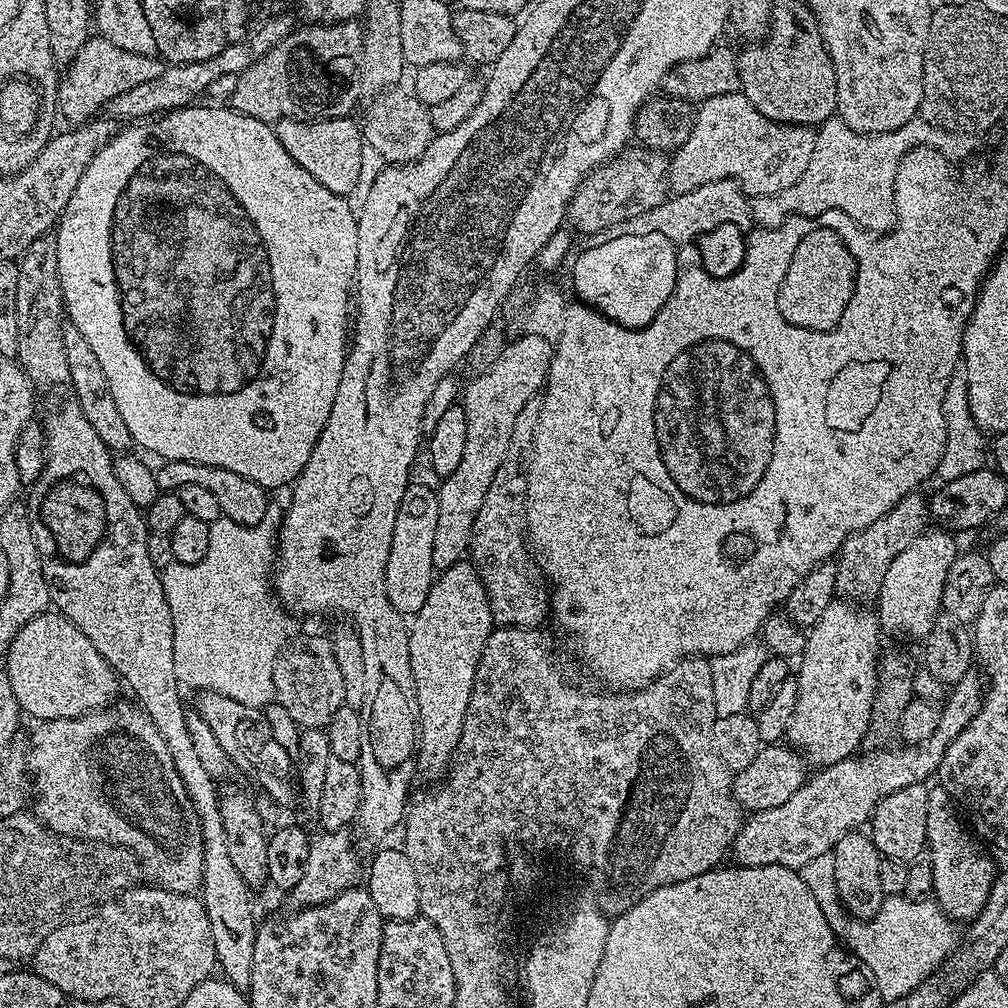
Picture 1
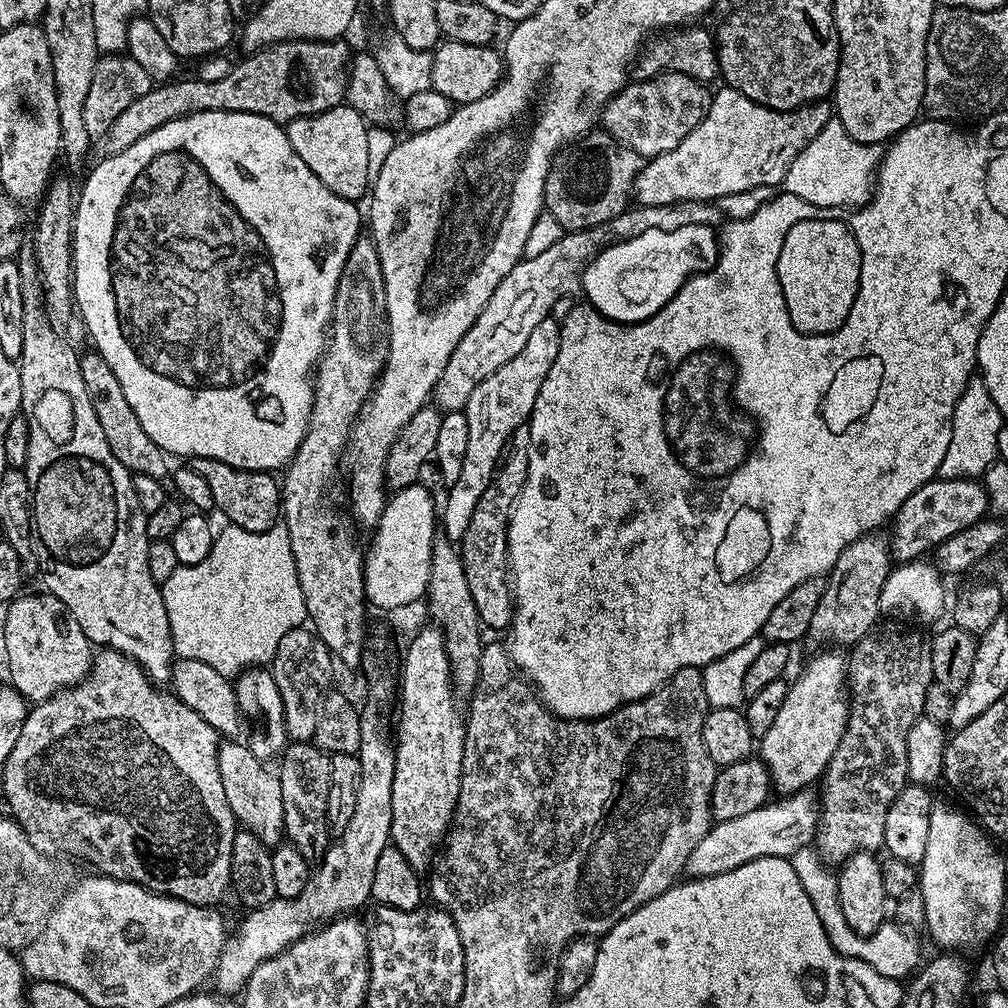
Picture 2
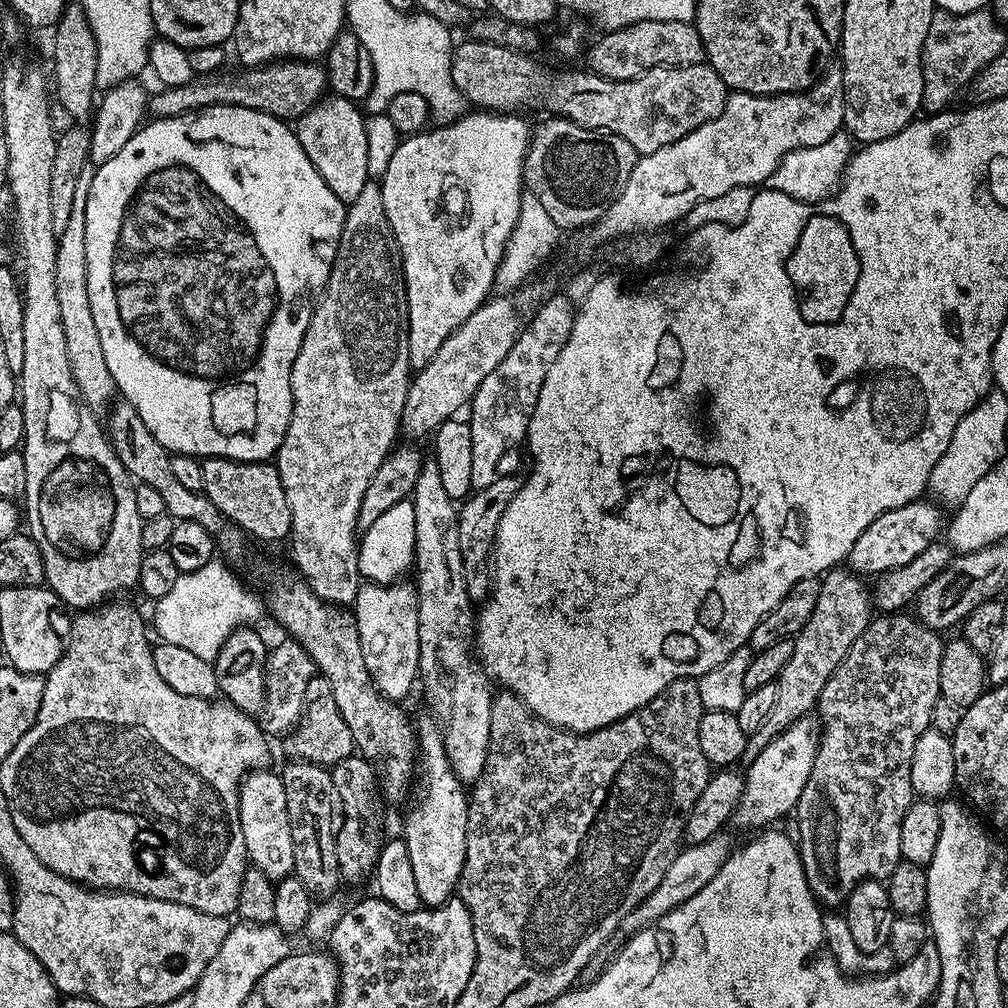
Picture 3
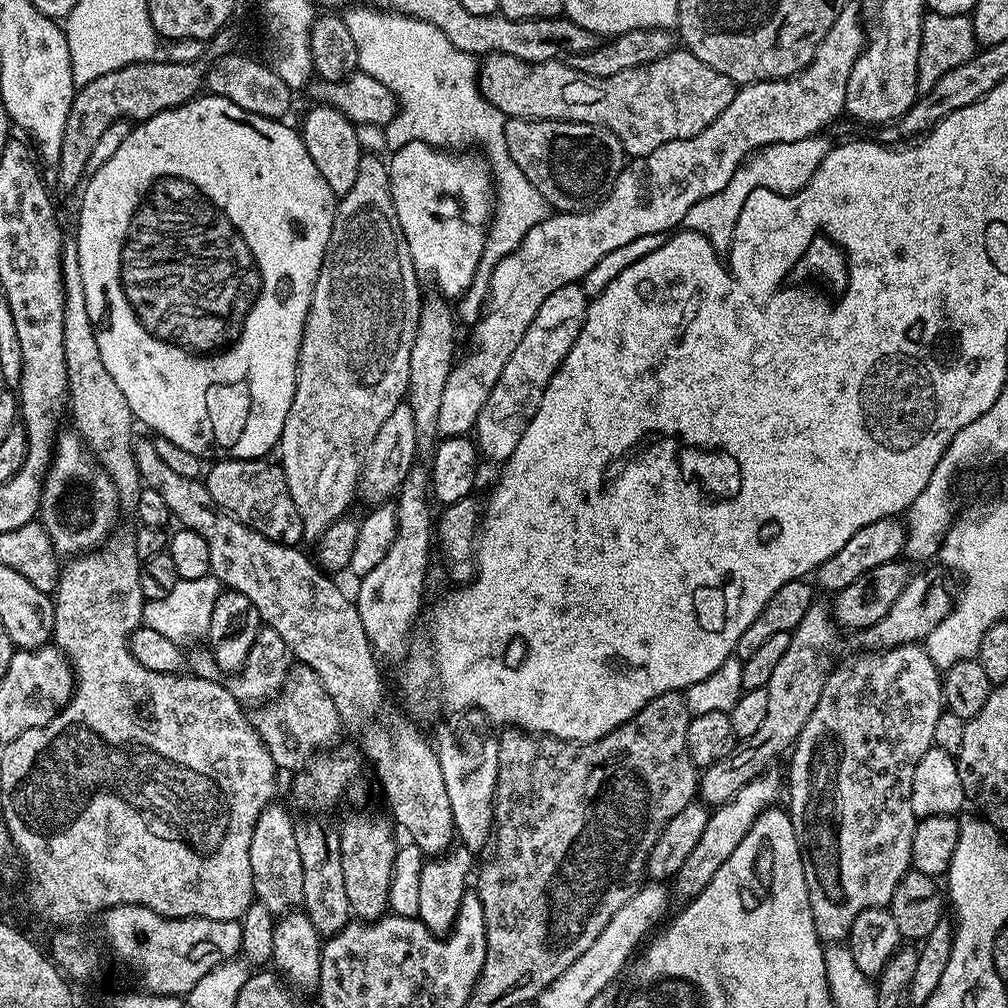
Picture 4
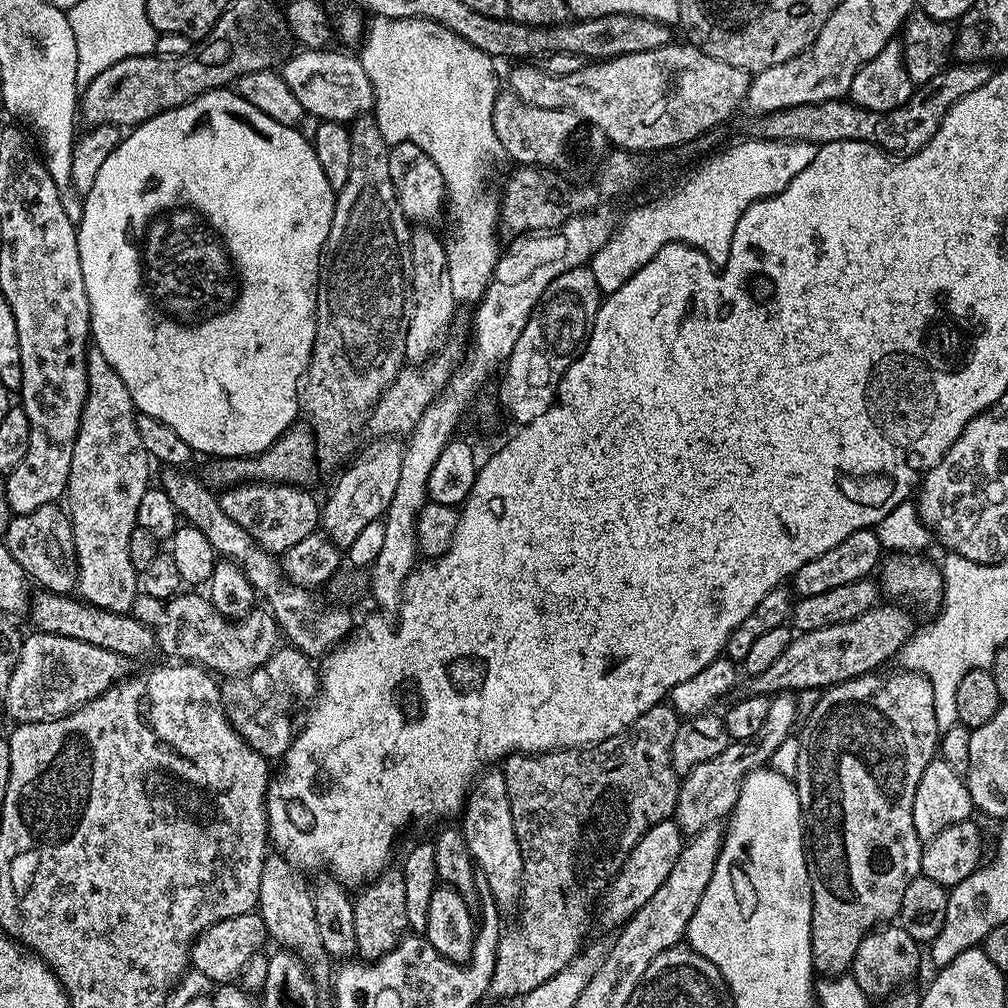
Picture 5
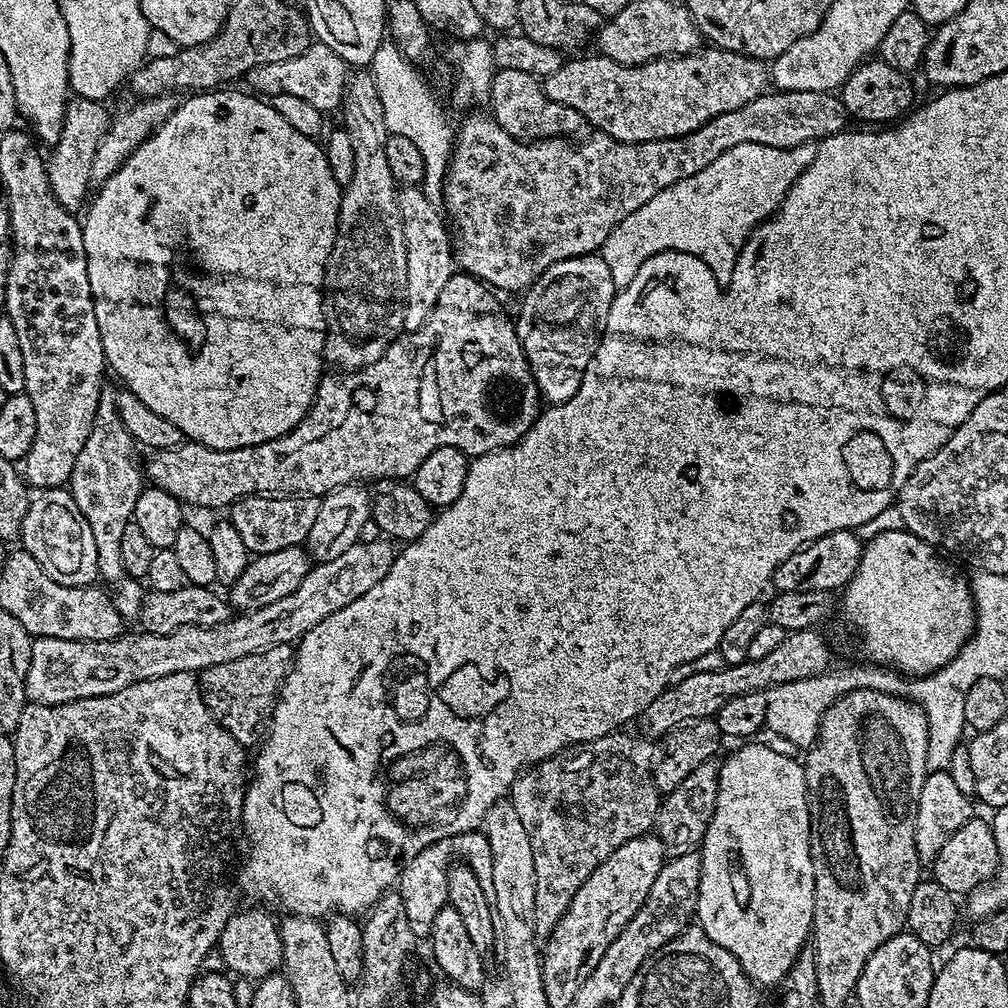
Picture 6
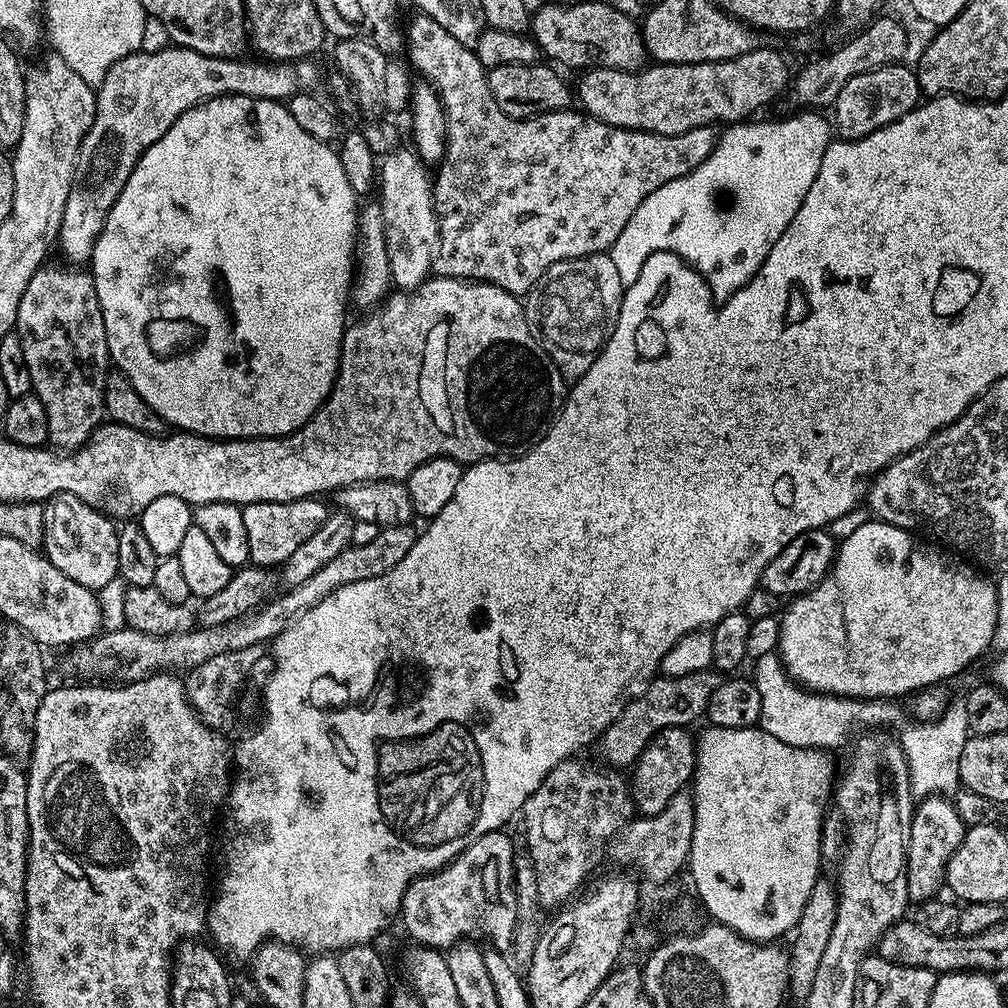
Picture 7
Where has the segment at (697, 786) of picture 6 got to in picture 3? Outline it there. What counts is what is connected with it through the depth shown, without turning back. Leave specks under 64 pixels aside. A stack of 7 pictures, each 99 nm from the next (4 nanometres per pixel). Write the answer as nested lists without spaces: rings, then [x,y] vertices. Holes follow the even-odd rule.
[[[837,566],[831,572],[824,573],[818,590],[818,603],[814,606],[814,614],[810,614],[810,622],[802,626],[802,630],[792,640],[794,654],[790,654],[790,662],[786,662],[782,674],[775,682],[778,695],[774,707],[766,722],[758,726],[754,735],[748,738],[744,760],[751,762],[766,750],[766,746],[778,734],[782,734],[794,722],[805,719],[808,712],[820,703],[822,690],[826,690],[826,682],[838,670],[842,658],[854,646],[854,642],[864,633],[868,621],[874,616],[874,601],[870,588],[861,577],[844,566]]]

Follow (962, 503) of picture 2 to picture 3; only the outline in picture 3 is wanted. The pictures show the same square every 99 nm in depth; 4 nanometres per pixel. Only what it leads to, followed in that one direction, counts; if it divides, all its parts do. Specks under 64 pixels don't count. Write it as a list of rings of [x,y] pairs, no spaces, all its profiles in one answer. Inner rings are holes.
[[[921,498],[874,518],[874,522],[870,522],[870,526],[858,534],[858,542],[854,542],[847,558],[847,567],[861,578],[876,578],[898,566],[906,566],[906,562],[914,562],[914,558],[918,558],[926,546],[937,543],[939,536],[936,535],[942,532],[940,511],[939,503]]]

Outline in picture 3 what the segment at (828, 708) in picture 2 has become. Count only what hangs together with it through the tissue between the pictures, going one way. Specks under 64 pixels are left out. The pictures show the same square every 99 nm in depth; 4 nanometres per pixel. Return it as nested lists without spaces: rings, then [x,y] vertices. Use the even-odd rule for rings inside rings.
[[[805,718],[794,722],[782,734],[778,734],[778,738],[774,738],[766,746],[766,750],[762,750],[762,754],[758,754],[758,758],[754,758],[747,765],[748,772],[744,776],[744,789],[742,790],[742,798],[738,802],[738,806],[734,810],[730,821],[731,827],[736,828],[756,828],[752,830],[764,830],[775,820],[783,821],[784,815],[791,813],[796,807],[798,798],[802,794],[802,786],[806,786],[806,778],[810,778],[810,766],[814,766],[814,754],[818,743],[818,724],[815,719]]]

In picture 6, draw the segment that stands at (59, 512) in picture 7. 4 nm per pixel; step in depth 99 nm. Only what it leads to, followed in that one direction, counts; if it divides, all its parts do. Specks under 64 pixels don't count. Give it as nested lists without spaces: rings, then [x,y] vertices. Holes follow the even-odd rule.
[[[67,487],[45,488],[37,491],[29,499],[26,518],[18,537],[23,551],[28,552],[54,578],[54,582],[62,582],[62,586],[78,586],[87,588],[97,583],[98,546],[94,544],[94,530],[90,530],[90,522],[84,520],[78,502],[74,502],[71,491]]]

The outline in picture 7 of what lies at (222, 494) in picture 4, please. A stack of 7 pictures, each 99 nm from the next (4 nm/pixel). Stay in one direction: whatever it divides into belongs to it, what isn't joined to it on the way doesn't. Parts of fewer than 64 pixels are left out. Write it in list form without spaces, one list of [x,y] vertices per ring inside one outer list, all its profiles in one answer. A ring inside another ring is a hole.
[[[323,499],[291,500],[290,502],[254,502],[242,507],[242,522],[246,525],[246,543],[250,546],[249,561],[253,565],[275,569],[282,566],[326,522],[330,511]]]

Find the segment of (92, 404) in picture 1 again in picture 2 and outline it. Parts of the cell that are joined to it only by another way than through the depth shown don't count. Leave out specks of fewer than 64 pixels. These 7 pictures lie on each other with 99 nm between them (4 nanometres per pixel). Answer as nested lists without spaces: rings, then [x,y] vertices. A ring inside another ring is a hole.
[[[95,350],[85,351],[80,357],[80,369],[82,382],[86,382],[86,394],[90,394],[94,414],[98,414],[102,434],[106,434],[110,450],[114,450],[114,458],[118,458],[118,462],[122,462],[122,466],[126,466],[133,474],[150,474],[150,478],[164,480],[170,472],[169,457],[164,449],[152,441],[150,434],[142,430],[142,422],[138,422],[138,414],[134,414],[130,402],[126,402],[126,394],[118,378],[114,378],[114,370],[110,370],[106,358],[102,358],[102,354]]]

